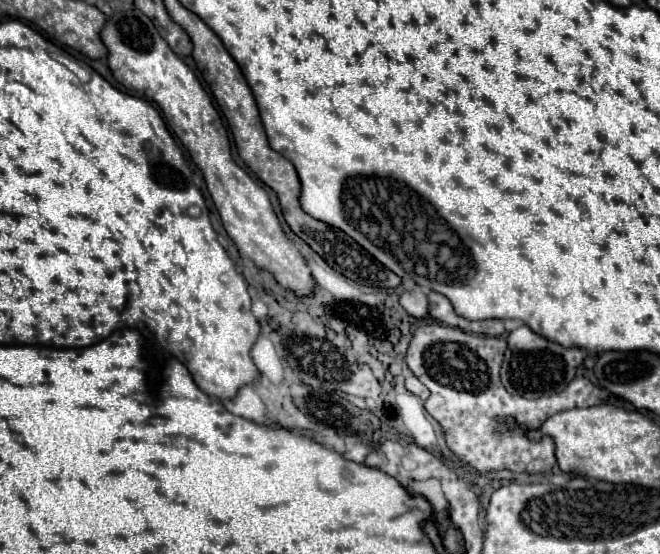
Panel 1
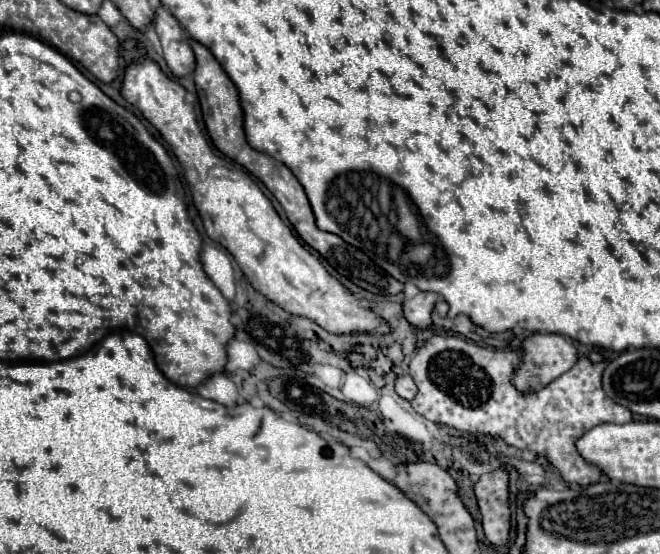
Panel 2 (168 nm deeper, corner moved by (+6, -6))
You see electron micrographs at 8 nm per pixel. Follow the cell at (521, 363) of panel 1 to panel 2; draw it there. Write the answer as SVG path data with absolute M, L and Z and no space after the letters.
M532 334L522 340L522 352L520 352L520 364L514 368L512 374L512 386L522 392L524 396L540 392L548 384L552 384L558 376L568 372L578 360L578 352L574 344L560 336L560 334Z

